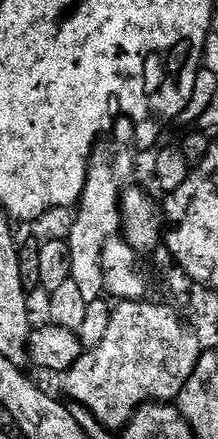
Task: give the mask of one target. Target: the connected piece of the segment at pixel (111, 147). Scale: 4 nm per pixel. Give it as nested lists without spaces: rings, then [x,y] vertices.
[[[119,118],[114,121],[112,132],[113,134],[99,139],[94,145],[94,151],[90,153],[86,169],[86,185],[82,191],[81,201],[77,205],[74,226],[68,239],[72,254],[70,280],[76,282],[76,287],[80,289],[86,304],[96,302],[104,296],[106,290],[102,265],[104,242],[119,235],[122,227],[120,207],[122,194],[131,183],[130,175],[134,172],[133,152],[136,152],[134,124],[130,120]]]

